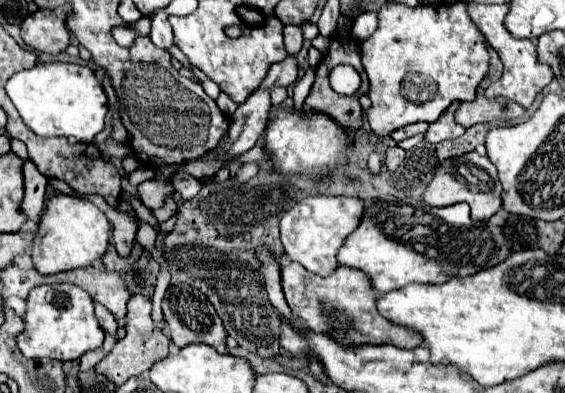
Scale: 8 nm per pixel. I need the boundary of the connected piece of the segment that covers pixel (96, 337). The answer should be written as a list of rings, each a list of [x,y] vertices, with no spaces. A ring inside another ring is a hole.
[[[72,283],[58,285],[40,285],[34,287],[26,299],[26,327],[18,337],[18,349],[28,359],[60,359],[74,361],[80,359],[86,351],[98,349],[104,343],[104,331],[94,317],[92,297]]]

